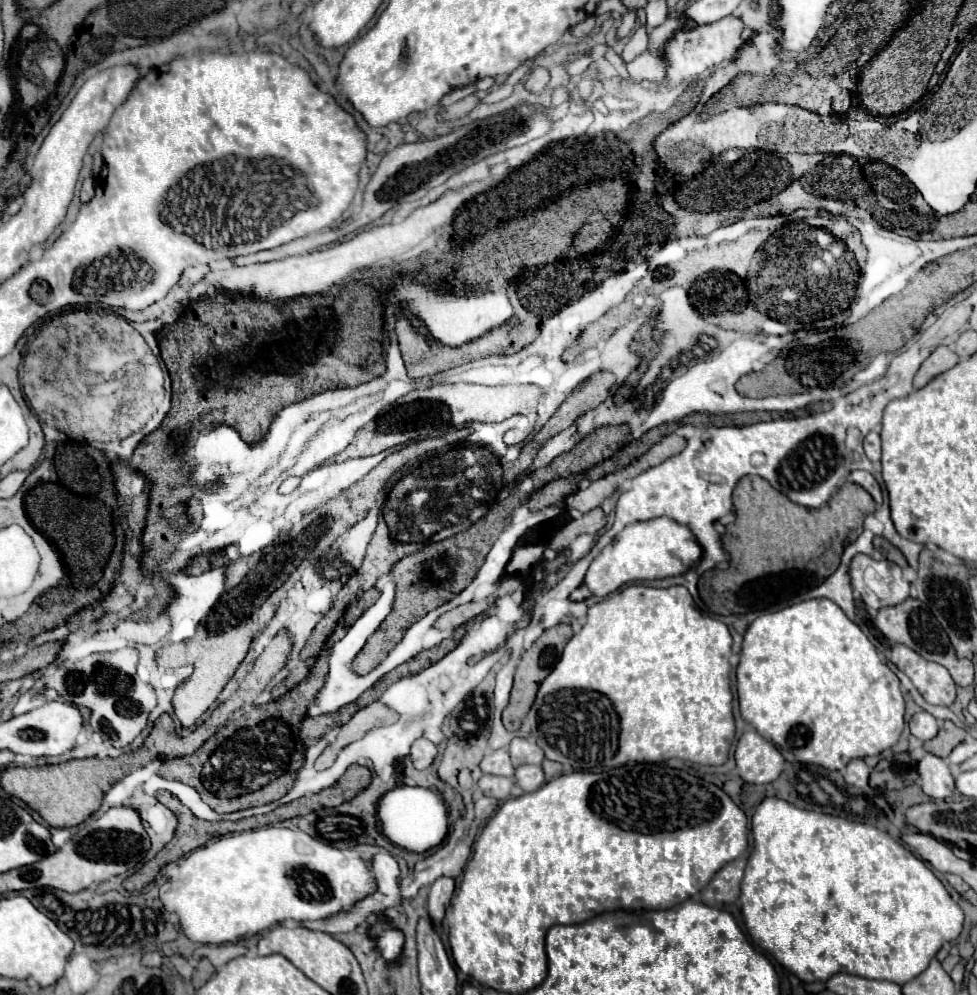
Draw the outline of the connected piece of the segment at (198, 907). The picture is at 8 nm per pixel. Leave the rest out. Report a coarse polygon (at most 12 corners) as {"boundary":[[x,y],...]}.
{"boundary":[[303,831],[219,837],[161,889],[197,943],[315,921],[375,891]]}

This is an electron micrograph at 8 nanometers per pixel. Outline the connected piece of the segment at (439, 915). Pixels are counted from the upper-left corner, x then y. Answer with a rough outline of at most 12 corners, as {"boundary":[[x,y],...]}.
{"boundary":[[455,879],[433,883],[427,913],[435,925],[451,901]]}

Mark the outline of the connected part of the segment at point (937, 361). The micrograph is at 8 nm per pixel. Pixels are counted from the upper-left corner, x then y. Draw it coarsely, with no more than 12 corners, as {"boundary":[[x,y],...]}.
{"boundary":[[947,345],[921,363],[913,385],[927,385],[939,373],[955,367],[959,355]]}

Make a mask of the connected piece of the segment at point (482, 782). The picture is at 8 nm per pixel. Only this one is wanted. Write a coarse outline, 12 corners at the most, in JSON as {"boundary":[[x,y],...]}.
{"boundary":[[483,775],[479,789],[497,801],[509,799],[513,779]]}

